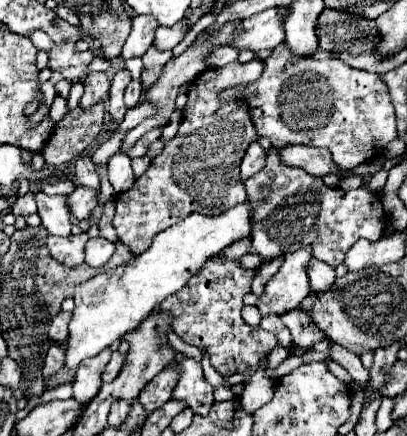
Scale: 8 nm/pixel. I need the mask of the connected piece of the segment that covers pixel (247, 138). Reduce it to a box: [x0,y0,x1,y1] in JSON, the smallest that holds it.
[112,58,264,254]

